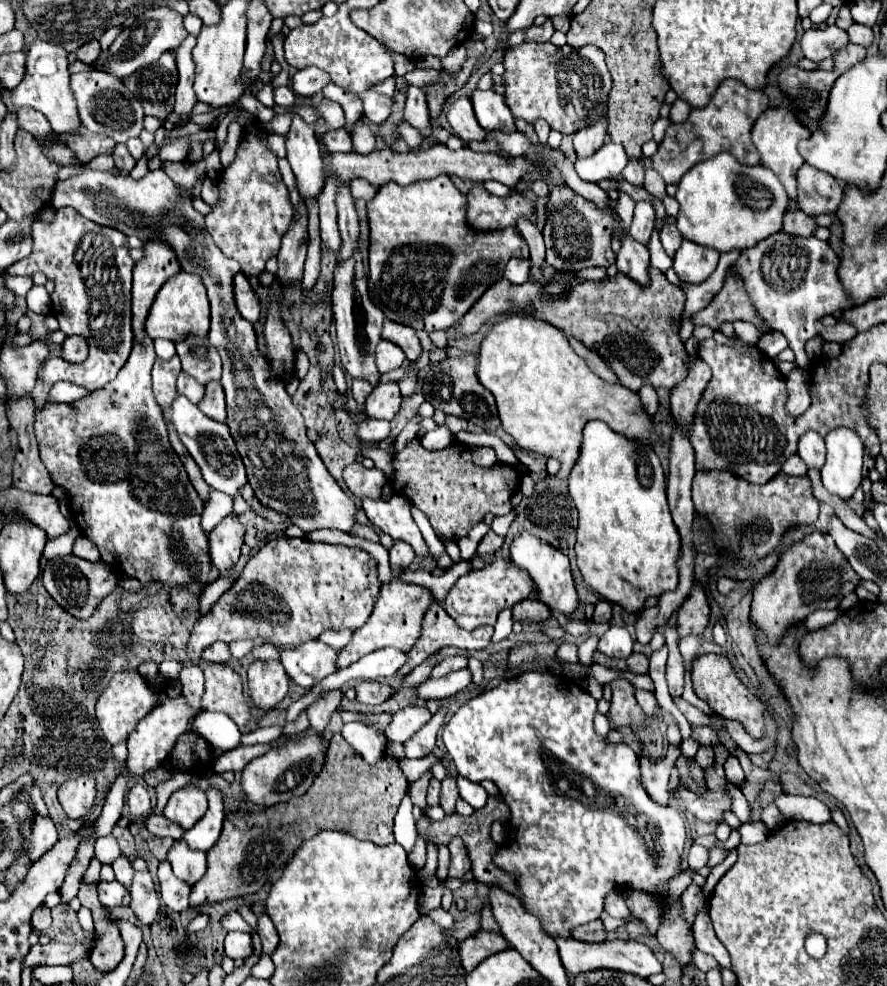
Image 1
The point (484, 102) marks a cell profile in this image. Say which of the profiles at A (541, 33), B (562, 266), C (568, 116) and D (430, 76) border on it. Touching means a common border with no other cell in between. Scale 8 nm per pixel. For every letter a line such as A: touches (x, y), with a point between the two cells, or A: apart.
A: apart
B: apart
C: touches (508, 107)
D: apart

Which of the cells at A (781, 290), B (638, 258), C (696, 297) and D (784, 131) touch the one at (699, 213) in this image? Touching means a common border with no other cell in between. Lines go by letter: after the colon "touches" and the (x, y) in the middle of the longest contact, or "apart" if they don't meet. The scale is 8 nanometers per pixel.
A: touches (761, 241)
B: apart
C: touches (731, 251)
D: touches (778, 179)

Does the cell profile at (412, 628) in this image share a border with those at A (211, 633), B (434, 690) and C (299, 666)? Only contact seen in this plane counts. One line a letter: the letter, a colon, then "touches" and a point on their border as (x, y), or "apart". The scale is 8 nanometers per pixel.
A: touches (372, 608)
B: apart
C: touches (336, 660)

